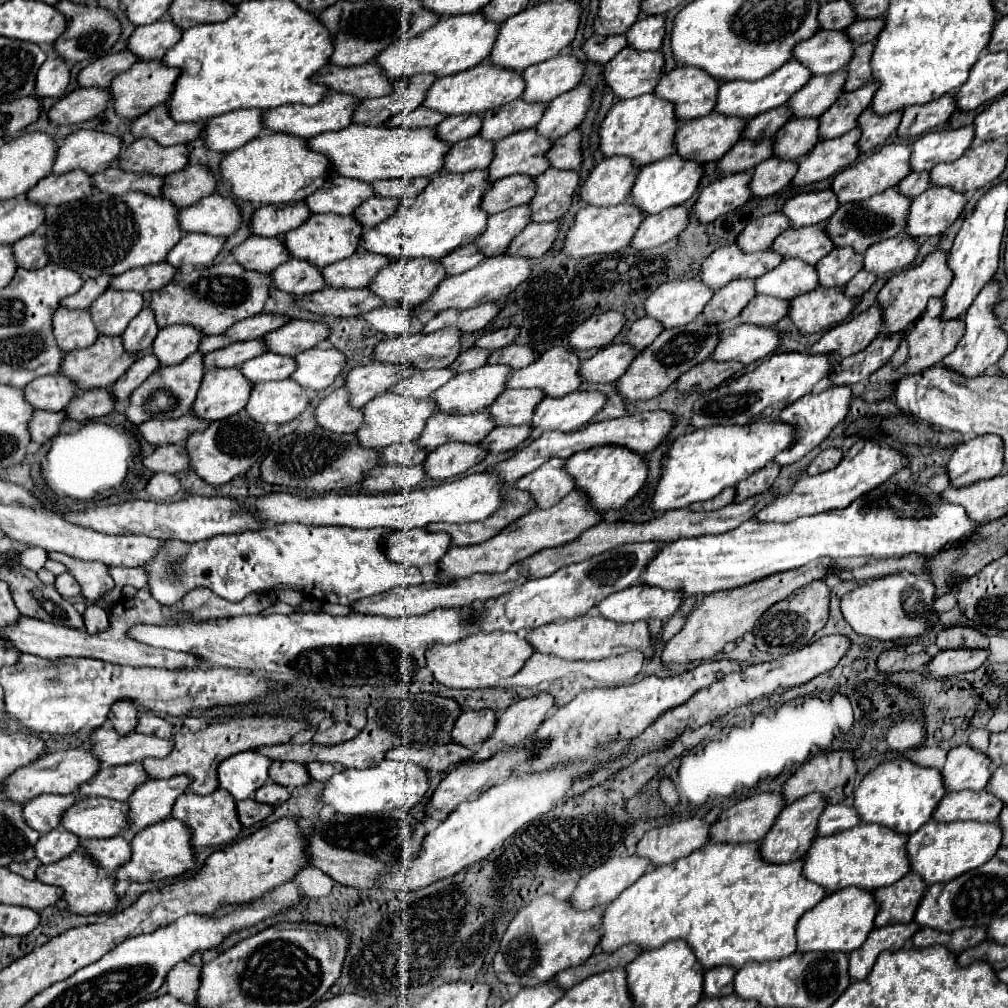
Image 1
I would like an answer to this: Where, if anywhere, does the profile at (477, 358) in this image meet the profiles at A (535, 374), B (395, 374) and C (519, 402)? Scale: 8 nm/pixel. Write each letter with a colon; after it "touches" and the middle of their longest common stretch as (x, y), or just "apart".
A: apart
B: apart
C: apart

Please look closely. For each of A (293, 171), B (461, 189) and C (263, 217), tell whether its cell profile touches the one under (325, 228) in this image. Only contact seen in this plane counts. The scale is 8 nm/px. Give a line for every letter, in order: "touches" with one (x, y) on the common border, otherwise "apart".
A: apart
B: touches (359, 239)
C: touches (295, 227)

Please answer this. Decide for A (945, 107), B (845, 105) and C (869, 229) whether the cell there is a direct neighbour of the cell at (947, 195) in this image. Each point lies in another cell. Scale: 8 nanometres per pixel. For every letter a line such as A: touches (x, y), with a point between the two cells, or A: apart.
A: apart
B: apart
C: touches (906, 215)

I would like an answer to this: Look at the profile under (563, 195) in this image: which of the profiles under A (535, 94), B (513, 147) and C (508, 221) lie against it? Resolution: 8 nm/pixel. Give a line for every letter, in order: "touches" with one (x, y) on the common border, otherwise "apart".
A: apart
B: touches (541, 173)
C: touches (529, 212)

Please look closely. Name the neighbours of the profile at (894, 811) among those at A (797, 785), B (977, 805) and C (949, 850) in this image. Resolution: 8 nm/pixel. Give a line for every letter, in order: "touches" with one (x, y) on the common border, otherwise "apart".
A: touches (852, 792)
B: touches (937, 805)
C: touches (919, 828)

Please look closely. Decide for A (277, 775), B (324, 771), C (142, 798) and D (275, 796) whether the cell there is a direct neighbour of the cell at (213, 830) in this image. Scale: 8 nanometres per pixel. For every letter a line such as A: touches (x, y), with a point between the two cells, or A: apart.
A: apart
B: apart
C: touches (175, 802)
D: apart

